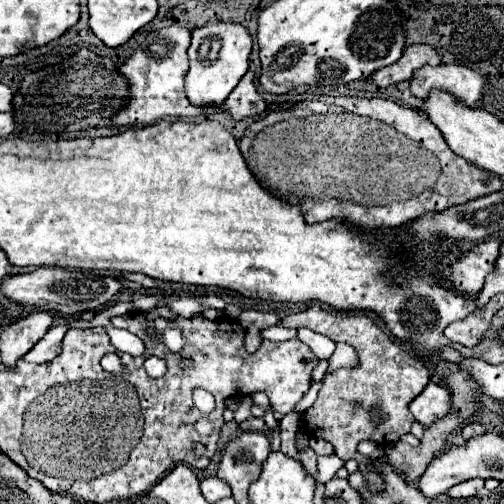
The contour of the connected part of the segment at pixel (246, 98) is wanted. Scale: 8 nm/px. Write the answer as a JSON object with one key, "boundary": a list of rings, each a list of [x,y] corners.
{"boundary":[[[248,70],[244,74],[244,80],[240,80],[240,84],[232,90],[232,94],[224,102],[224,106],[236,120],[240,120],[244,116],[256,116],[266,110],[268,104],[258,94],[258,88],[254,84],[254,70]]]}

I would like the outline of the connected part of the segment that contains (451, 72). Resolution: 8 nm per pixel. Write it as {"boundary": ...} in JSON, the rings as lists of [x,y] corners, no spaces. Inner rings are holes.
{"boundary":[[[458,64],[424,66],[416,70],[410,82],[412,96],[422,100],[432,88],[448,90],[460,100],[464,100],[468,106],[476,106],[488,88],[488,78],[472,68]]]}

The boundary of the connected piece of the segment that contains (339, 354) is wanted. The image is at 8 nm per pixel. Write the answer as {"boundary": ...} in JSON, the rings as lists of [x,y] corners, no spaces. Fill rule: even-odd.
{"boundary":[[[343,342],[336,343],[336,349],[330,357],[329,366],[326,375],[333,370],[347,367],[354,368],[358,365],[358,356],[355,350],[348,344]]]}

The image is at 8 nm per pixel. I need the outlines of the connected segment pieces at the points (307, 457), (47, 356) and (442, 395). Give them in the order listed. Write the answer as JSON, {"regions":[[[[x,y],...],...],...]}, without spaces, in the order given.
{"regions":[[[[302,448],[300,452],[298,452],[298,460],[304,464],[304,468],[312,474],[312,476],[316,476],[316,452],[312,450],[312,448]]],[[[60,324],[60,326],[52,326],[44,338],[24,356],[26,362],[36,362],[36,364],[44,364],[44,362],[50,362],[54,356],[60,354],[60,342],[66,334],[66,326]]],[[[430,382],[412,402],[410,402],[410,412],[412,416],[422,424],[430,426],[432,422],[440,420],[446,416],[450,410],[450,394],[446,388]]]]}

